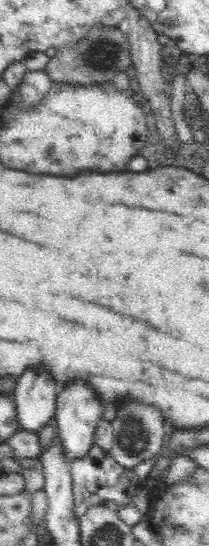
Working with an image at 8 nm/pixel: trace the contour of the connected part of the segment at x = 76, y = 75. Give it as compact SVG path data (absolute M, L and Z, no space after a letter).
M96 28L89 33L86 40L80 41L72 48L58 51L48 60L44 67L44 74L50 78L51 83L64 82L76 86L91 86L111 82L113 76L120 71L125 71L131 63L128 37L118 28Z

